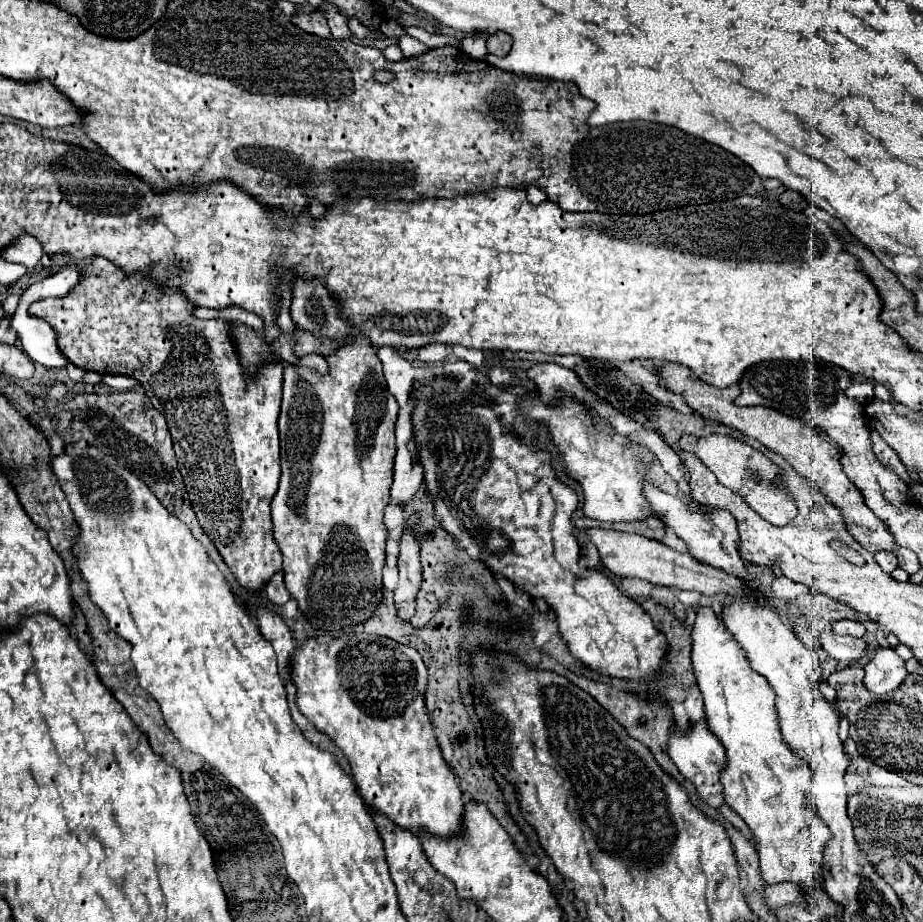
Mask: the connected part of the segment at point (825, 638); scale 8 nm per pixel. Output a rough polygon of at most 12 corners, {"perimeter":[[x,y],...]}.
{"perimeter":[[823,633],[821,645],[837,661],[859,661],[867,643]]}

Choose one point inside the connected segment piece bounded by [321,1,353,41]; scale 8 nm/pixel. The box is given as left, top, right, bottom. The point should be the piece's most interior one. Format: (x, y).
(337, 23)

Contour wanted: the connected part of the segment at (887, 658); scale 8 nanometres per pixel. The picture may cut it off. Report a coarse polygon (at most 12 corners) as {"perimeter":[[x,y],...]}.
{"perimeter":[[877,649],[863,685],[875,695],[895,691],[907,675],[895,651]]}

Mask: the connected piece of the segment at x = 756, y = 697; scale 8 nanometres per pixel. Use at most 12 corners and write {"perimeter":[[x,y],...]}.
{"perimeter":[[709,607],[691,663],[765,883],[823,885],[831,833],[767,679]]}

